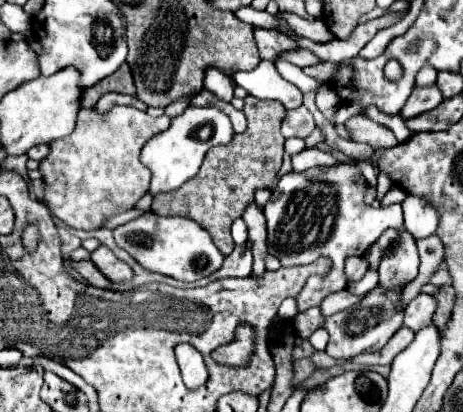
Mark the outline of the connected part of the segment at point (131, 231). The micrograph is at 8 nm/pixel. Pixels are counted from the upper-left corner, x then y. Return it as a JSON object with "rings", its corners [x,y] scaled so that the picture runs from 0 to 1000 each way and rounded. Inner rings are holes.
{"rings":[[[317,515],[266,549],[253,549],[244,573],[253,597],[270,602],[309,650],[382,680],[417,684],[443,675],[464,655],[473,655],[482,641],[482,617],[460,592],[451,563],[443,563],[443,553],[434,553],[413,529],[391,529],[391,524],[352,529],[330,515]]]}

